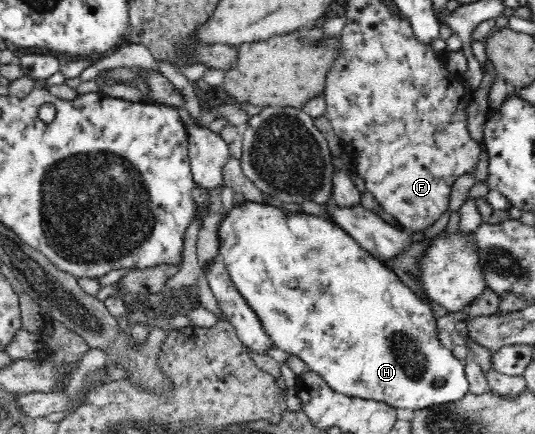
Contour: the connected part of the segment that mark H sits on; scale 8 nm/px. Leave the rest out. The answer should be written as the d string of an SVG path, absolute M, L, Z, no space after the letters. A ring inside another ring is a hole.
M245 201L244 203L234 203L232 210L224 217L224 221L220 222L218 238L220 239L219 256L223 259L233 285L246 300L246 304L258 316L264 333L270 338L272 345L287 353L288 356L299 357L310 371L317 373L334 391L353 398L372 399L387 403L394 409L410 409L410 411L455 402L469 392L464 364L462 361L458 361L454 354L440 342L437 319L430 303L412 292L412 289L400 280L394 270L390 269L385 262L376 259L366 249L362 249L339 225L326 218L304 212L286 212L280 207L274 207L263 201Z

